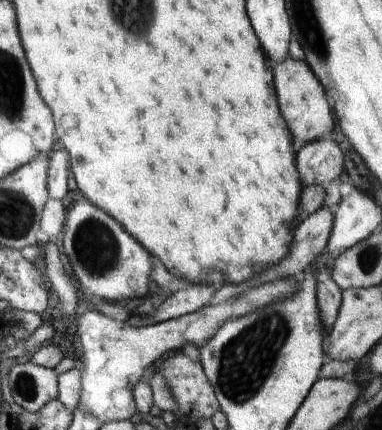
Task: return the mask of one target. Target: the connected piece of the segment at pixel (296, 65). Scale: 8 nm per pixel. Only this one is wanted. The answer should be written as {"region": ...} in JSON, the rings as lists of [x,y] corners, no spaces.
{"region":[[[289,55],[282,61],[275,63],[274,85],[276,85],[276,97],[282,111],[283,118],[288,123],[288,129],[292,131],[294,151],[306,145],[309,141],[324,137],[332,131],[334,119],[332,108],[326,101],[325,89],[318,78],[312,73],[306,61],[294,60]]]}

